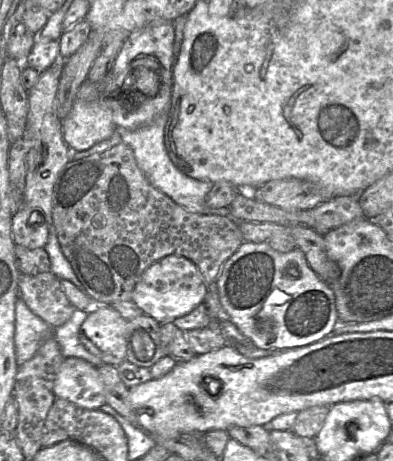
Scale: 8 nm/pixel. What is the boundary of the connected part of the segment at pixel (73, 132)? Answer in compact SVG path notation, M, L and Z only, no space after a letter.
M85 81L78 90L70 112L62 121L63 140L71 151L80 152L110 138L116 130L112 112L99 102L99 87L95 83Z

